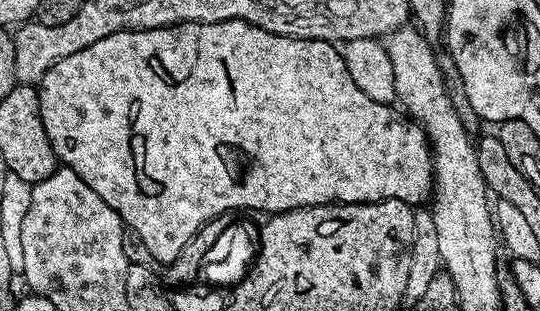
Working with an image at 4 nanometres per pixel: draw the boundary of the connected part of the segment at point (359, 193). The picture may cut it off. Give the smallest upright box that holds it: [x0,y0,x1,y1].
[37,21,434,267]

